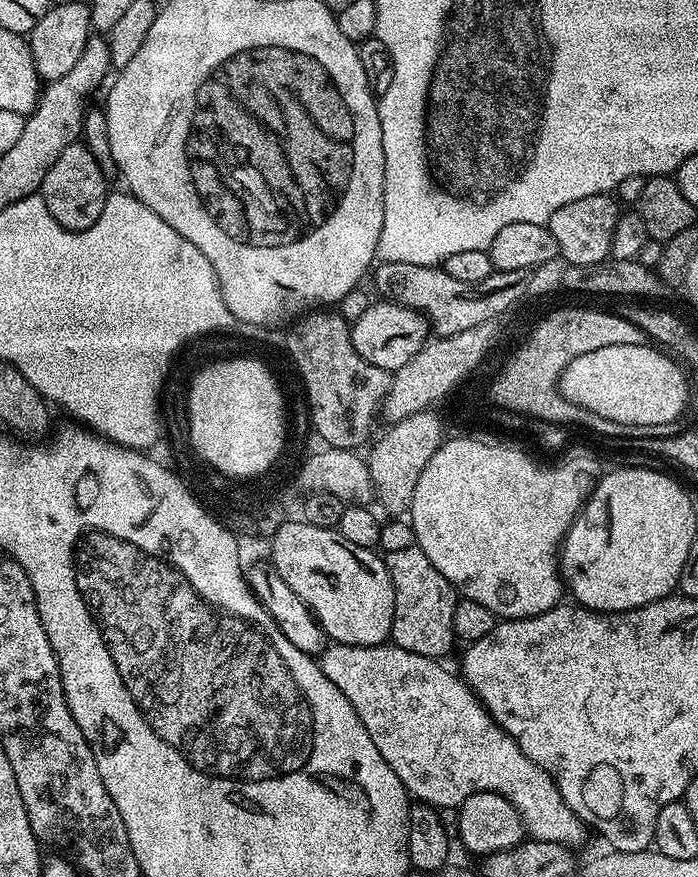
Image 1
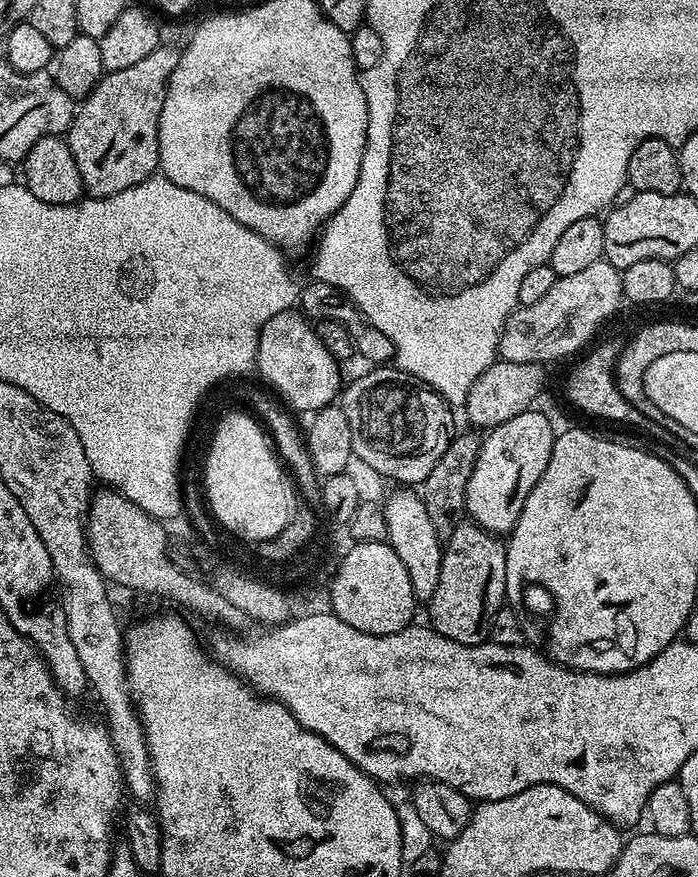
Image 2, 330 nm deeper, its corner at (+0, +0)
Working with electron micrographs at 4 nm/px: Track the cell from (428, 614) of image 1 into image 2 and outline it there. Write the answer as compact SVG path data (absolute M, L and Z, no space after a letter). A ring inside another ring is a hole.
M464 518L452 527L452 532L443 541L440 557L442 574L438 574L438 586L434 589L434 598L426 601L430 627L438 634L450 638L459 644L483 644L489 639L488 627L492 625L494 614L505 607L506 597L506 548L495 535L484 531L471 519Z

